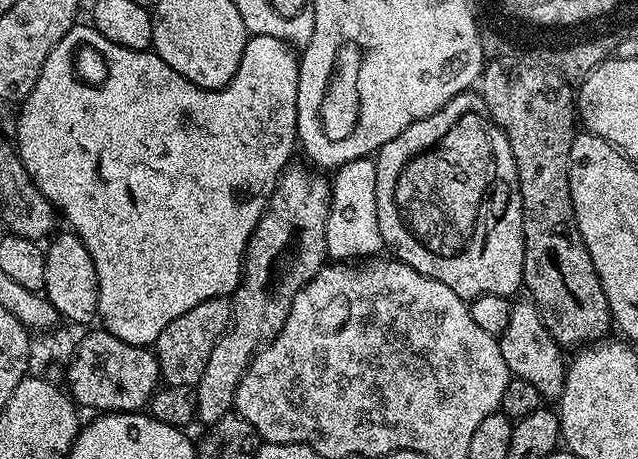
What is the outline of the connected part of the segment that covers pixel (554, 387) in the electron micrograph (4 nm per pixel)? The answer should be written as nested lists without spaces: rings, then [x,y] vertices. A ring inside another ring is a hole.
[[[524,301],[512,302],[509,313],[509,325],[505,325],[503,334],[498,336],[501,357],[505,357],[507,367],[512,376],[517,379],[529,381],[537,389],[540,397],[557,397],[565,390],[563,382],[567,376],[568,364],[563,363],[564,348],[559,346],[559,342],[552,337],[541,313],[534,303]]]

